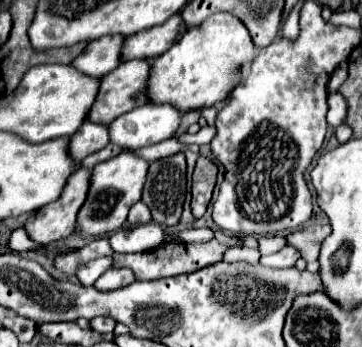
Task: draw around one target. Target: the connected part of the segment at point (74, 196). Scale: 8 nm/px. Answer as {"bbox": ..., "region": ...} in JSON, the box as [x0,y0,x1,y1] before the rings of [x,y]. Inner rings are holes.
{"bbox":[25,167,91,245],"region":[[[79,167],[69,177],[63,195],[55,203],[41,207],[25,223],[29,237],[41,245],[49,245],[53,241],[73,235],[79,207],[83,207],[83,199],[87,199],[89,181],[91,181],[91,169]]]}

